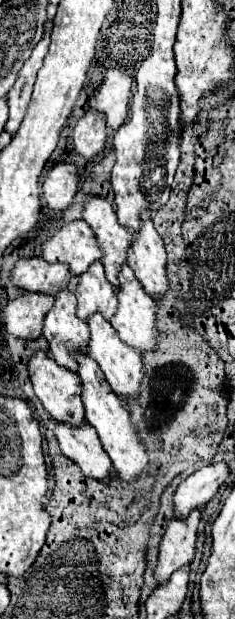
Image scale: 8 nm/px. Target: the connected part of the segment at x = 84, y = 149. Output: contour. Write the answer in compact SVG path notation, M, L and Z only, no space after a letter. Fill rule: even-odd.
M89 110L75 126L73 132L73 144L77 154L83 158L95 158L105 152L107 146L107 126L103 114L97 110Z

